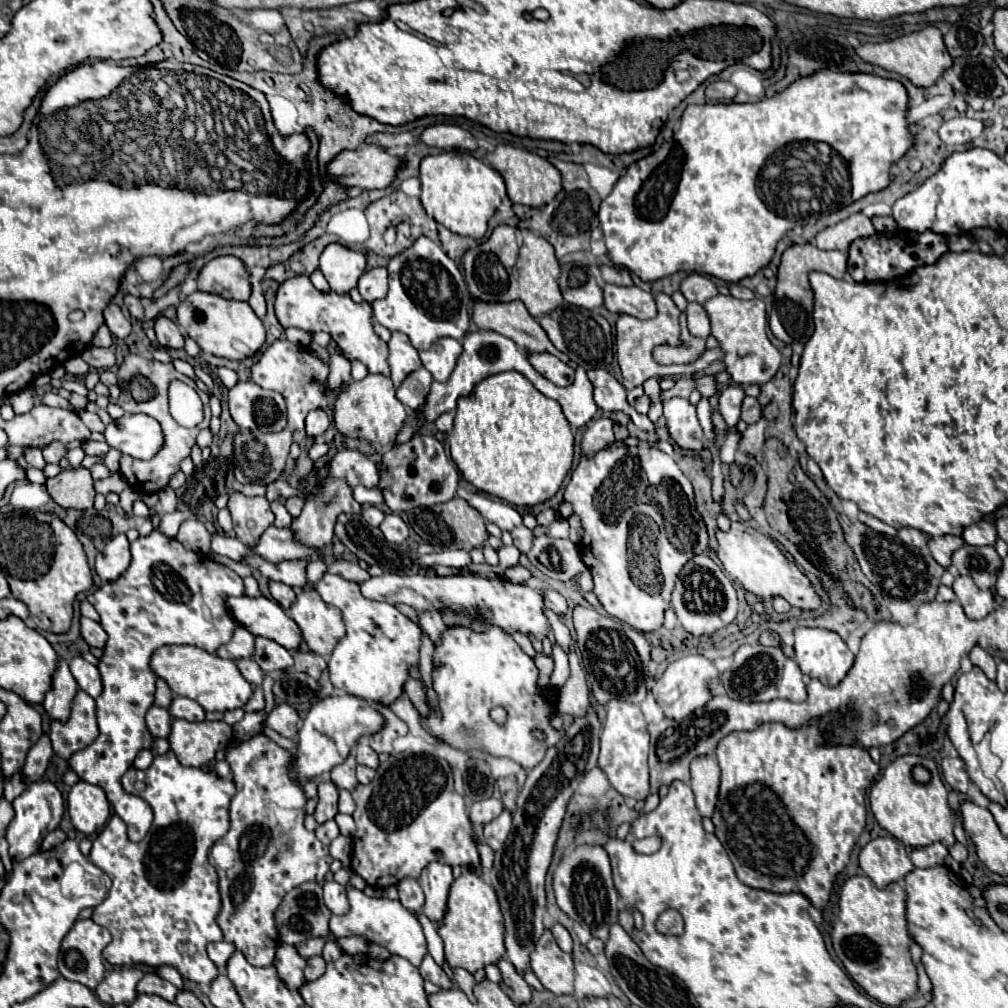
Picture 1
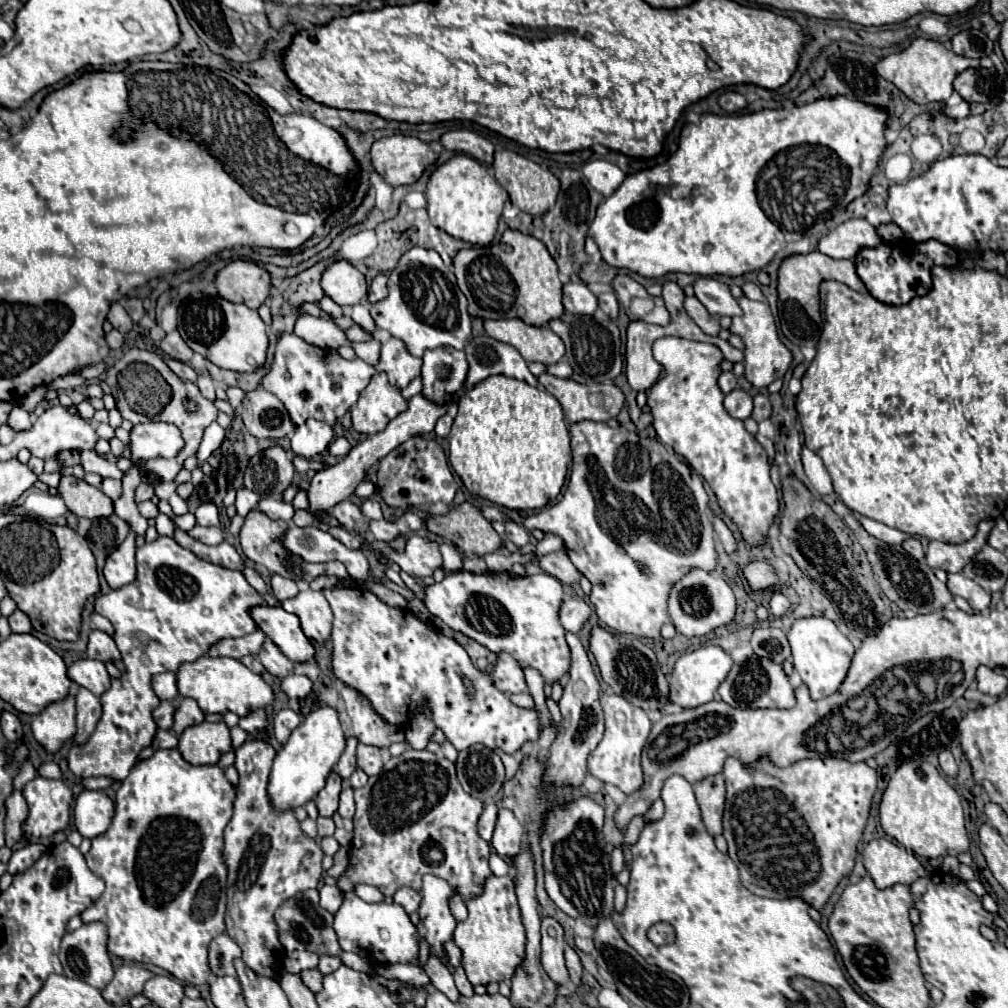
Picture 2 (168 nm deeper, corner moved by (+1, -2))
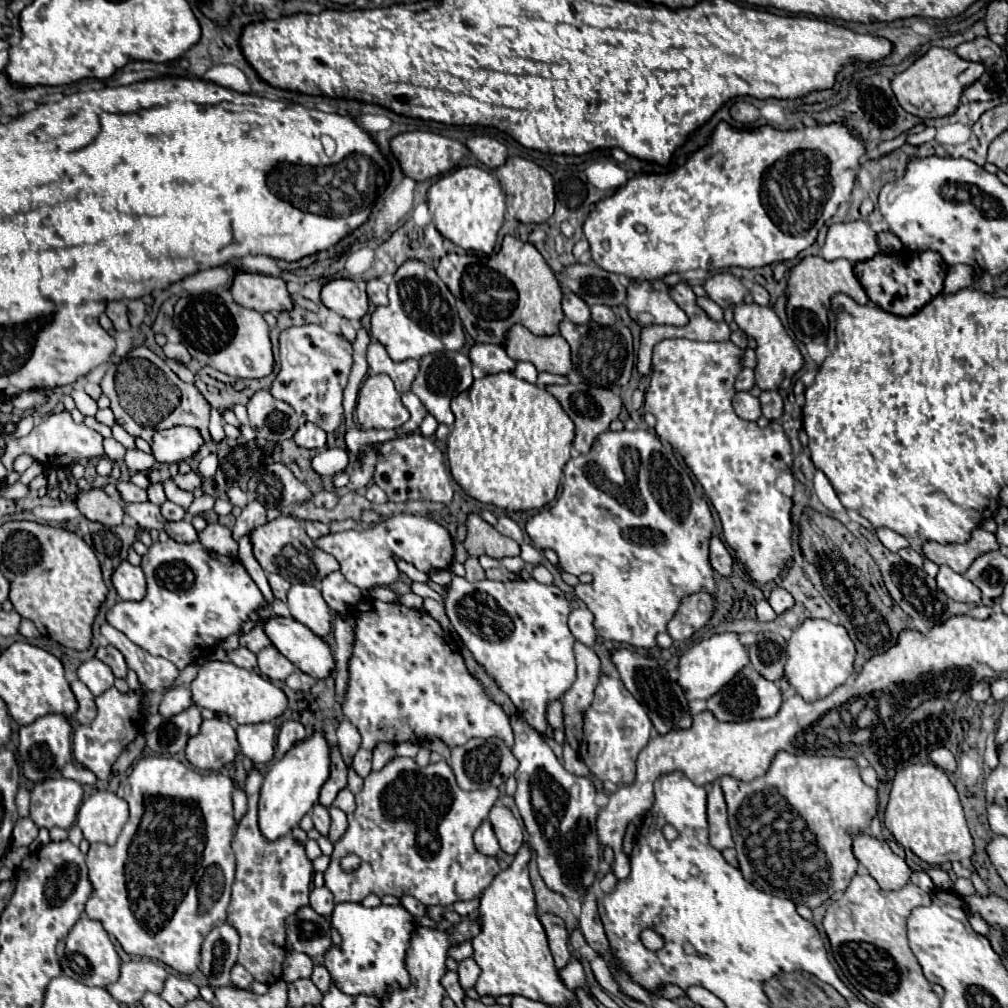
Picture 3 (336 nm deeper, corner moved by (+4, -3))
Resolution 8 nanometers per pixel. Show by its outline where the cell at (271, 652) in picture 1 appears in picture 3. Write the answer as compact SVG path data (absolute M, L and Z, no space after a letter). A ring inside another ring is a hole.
M274 645L258 653L258 667L270 679L280 679L280 681L284 681L290 673L296 671L296 667Z

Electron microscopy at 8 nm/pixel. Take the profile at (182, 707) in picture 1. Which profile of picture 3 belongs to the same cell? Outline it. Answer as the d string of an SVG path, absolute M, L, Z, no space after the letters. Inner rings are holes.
M196 705L188 707L186 711L164 719L162 725L146 737L148 749L154 751L156 755L176 755L186 749L186 743L190 737L194 737L200 731L200 709Z

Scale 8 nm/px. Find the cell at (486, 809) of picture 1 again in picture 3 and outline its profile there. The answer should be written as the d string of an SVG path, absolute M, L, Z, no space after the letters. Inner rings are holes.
M484 821L476 833L474 833L474 843L476 843L476 849L484 855L490 855L490 857L498 857L500 853L500 843L492 831L492 825L490 821Z

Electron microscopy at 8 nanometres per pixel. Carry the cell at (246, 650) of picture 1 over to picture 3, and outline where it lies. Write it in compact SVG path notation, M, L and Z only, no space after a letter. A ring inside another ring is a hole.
M254 625L254 629L250 633L246 633L246 635L240 637L240 645L248 647L252 653L258 653L260 649L264 649L264 647L270 645L270 639L266 637L262 625Z

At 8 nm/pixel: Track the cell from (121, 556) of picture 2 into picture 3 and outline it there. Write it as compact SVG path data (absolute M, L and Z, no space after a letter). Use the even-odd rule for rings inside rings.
M124 561L112 575L112 583L124 601L140 601L146 595L146 577L140 567Z

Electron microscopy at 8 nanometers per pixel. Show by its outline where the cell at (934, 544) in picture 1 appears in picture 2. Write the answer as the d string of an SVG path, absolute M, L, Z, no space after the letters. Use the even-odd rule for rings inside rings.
M983 520L977 526L977 532L971 540L961 544L945 544L945 542L929 542L925 558L931 568L941 568L945 572L961 572L963 566L983 548L989 530L993 528L993 520Z

